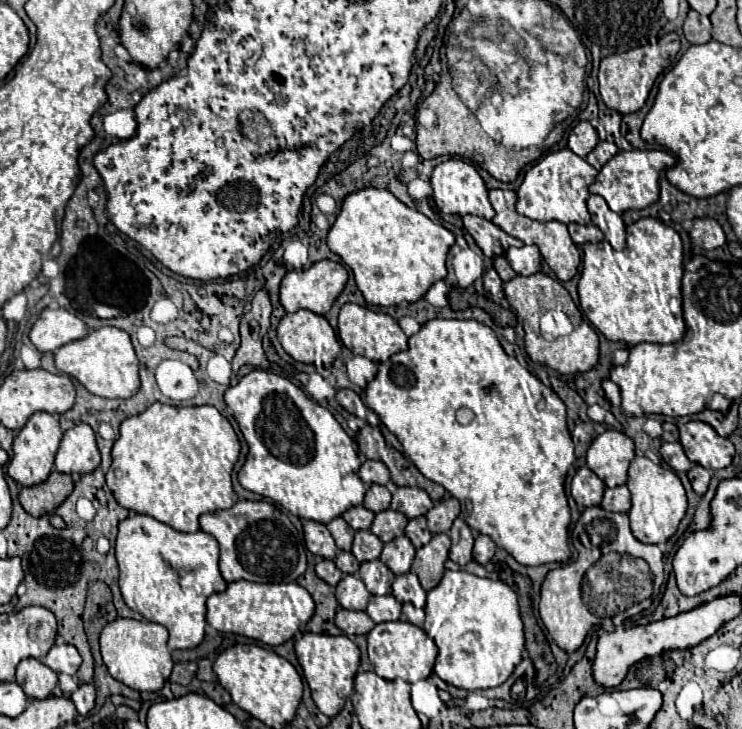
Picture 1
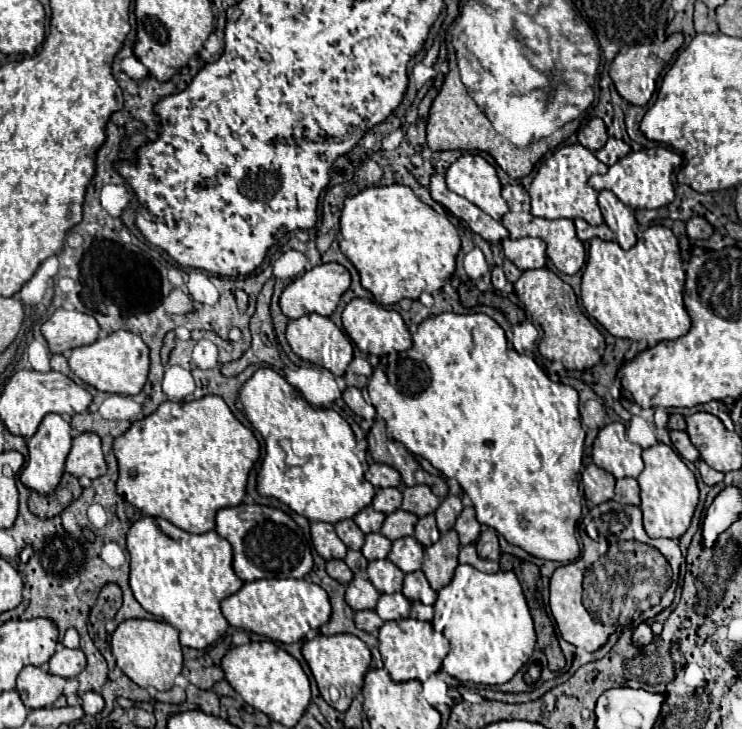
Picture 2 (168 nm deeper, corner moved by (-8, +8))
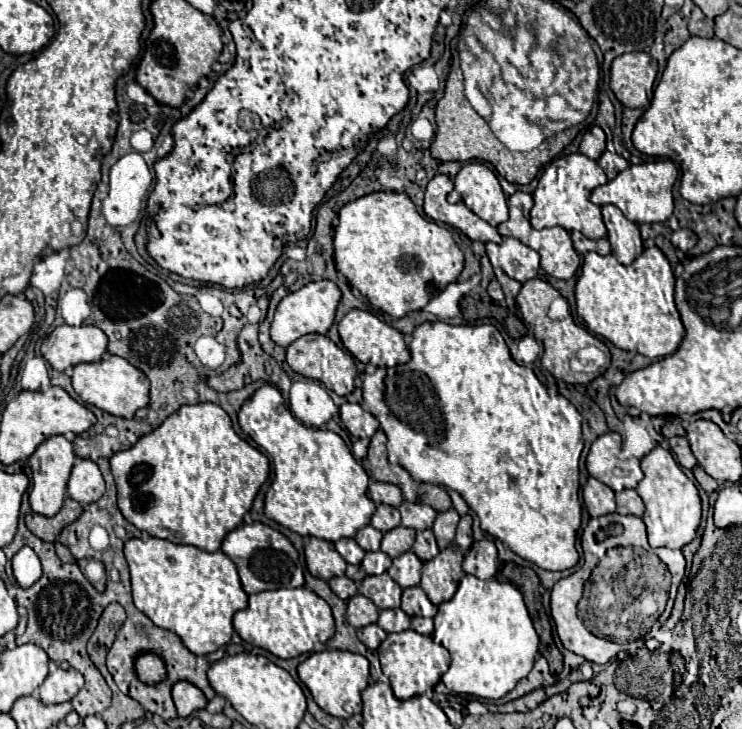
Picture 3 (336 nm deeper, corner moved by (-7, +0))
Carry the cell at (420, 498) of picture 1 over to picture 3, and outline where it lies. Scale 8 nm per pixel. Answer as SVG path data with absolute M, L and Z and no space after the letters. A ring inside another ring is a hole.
M404 500L398 510L402 514L402 526L414 528L414 530L432 528L434 518L436 518L436 510L432 506L418 504L418 502L406 502Z

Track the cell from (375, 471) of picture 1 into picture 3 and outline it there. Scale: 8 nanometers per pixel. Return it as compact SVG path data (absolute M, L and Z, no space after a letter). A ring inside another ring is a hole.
M376 480L370 482L368 496L370 496L370 500L374 500L374 504L388 504L394 508L398 508L402 502L402 492L398 486L386 484L386 482L376 482Z

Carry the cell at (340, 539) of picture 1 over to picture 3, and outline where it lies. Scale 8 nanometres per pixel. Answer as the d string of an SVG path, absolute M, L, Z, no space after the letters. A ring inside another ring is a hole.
M342 538L342 540L338 540L336 542L336 550L340 552L340 556L348 562L348 564L360 564L362 562L362 558L364 558L364 550L356 544L356 540L354 538Z

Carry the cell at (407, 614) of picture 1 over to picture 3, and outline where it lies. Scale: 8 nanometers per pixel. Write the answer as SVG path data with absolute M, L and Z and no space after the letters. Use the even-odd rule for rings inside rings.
M422 616L412 618L412 630L420 632L420 634L432 634L432 630L434 630L432 618L422 618Z

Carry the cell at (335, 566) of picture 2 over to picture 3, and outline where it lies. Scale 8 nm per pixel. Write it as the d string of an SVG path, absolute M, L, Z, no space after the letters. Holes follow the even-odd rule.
M336 576L336 578L328 580L328 584L330 584L332 592L334 592L338 598L342 598L342 600L348 600L348 598L352 598L352 596L358 594L356 584L354 584L350 578L346 578L346 576Z

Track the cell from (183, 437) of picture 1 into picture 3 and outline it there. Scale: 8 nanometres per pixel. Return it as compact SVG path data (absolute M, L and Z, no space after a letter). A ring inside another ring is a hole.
M210 402L180 406L162 426L142 436L130 450L114 454L110 458L110 468L118 488L118 508L130 524L154 538L190 544L206 552L220 550L224 536L242 524L244 514L252 508L260 486L270 474L268 458L244 442L234 432L230 416Z

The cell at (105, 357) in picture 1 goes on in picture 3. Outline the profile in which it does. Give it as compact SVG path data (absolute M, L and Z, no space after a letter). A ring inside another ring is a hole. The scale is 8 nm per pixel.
M112 354L104 356L100 362L74 366L72 368L72 386L74 386L76 394L82 398L82 402L92 404L118 418L134 418L136 410L148 406L148 402L150 402L148 378L144 378L144 374L140 370L136 370L132 364L124 362L124 358L116 358Z

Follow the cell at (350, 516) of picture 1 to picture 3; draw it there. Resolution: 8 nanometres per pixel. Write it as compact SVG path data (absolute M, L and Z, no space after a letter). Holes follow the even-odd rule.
M364 526L362 530L356 532L354 540L366 550L366 552L378 552L380 550L380 540L382 540L382 532L378 532L372 526Z

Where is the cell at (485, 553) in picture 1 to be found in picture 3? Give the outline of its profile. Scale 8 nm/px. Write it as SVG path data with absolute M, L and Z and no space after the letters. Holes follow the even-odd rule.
M490 538L474 542L472 548L468 550L468 554L464 556L462 570L466 574L472 574L472 576L480 578L480 580L492 578L498 570L498 552L496 552L494 542Z

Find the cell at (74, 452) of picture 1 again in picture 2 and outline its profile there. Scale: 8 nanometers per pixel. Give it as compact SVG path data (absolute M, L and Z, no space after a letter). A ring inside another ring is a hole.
M83 432L73 438L71 452L65 462L65 472L73 476L89 476L91 480L107 472L101 450L101 438L95 432Z

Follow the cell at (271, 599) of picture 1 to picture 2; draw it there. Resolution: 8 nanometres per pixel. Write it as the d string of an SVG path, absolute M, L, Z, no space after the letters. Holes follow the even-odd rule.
M271 578L245 582L235 594L221 602L221 612L235 628L267 636L273 642L293 644L317 632L331 616L327 592L303 578Z

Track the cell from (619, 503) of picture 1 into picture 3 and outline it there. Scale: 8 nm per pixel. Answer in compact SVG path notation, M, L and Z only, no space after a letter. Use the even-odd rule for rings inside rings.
M622 490L616 494L616 504L618 504L618 514L632 514L632 516L642 516L644 514L644 502L636 494L636 490Z

